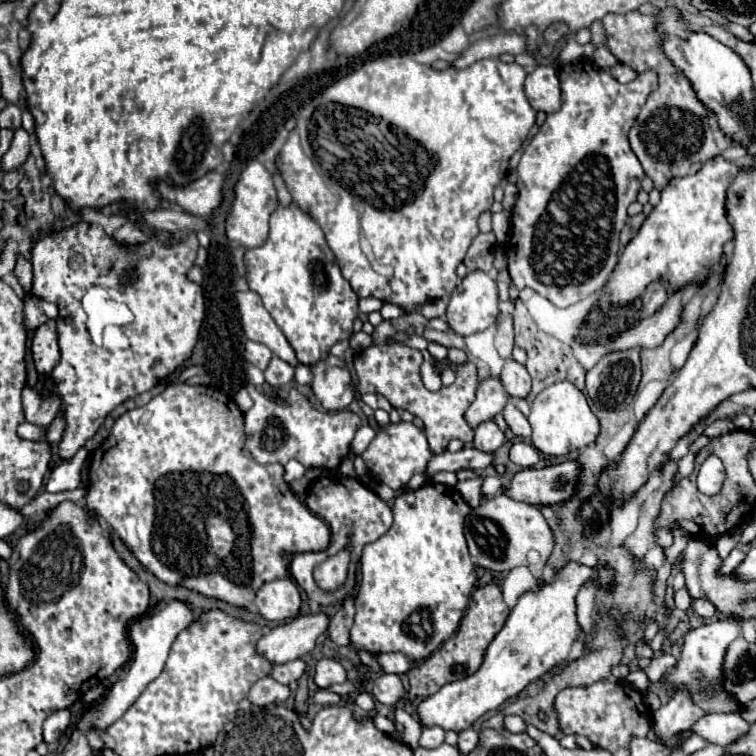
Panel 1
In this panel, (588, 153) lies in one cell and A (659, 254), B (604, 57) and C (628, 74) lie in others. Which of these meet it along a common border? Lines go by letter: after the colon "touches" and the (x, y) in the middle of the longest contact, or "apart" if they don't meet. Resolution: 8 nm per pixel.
A: touches (612, 272)
B: touches (598, 66)
C: touches (618, 80)

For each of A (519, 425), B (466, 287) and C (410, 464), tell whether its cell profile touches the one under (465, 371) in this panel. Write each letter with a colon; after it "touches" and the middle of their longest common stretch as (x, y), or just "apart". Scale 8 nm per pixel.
A: apart
B: apart
C: touches (427, 441)

